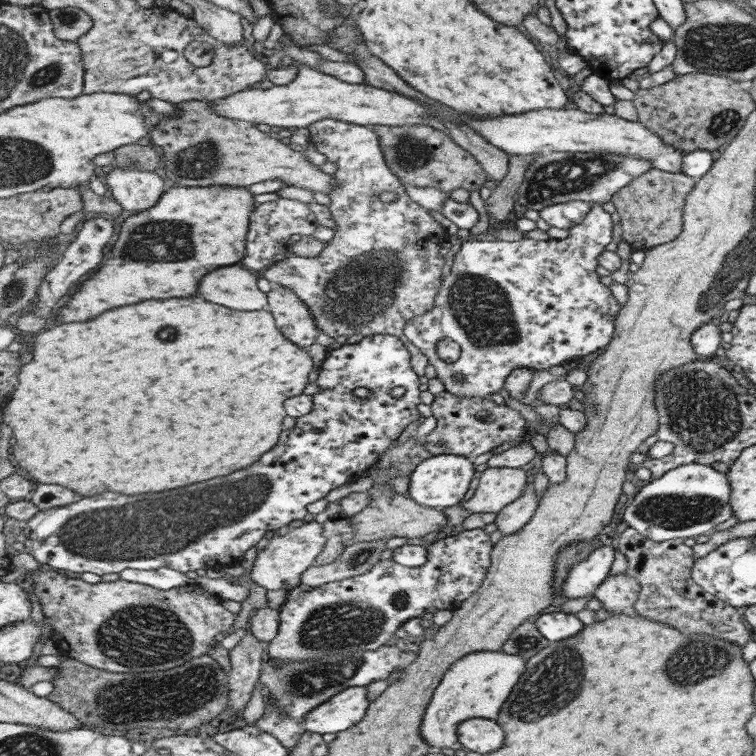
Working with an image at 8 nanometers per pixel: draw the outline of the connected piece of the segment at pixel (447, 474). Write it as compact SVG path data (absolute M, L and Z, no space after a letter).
M453 453L432 455L418 464L416 469L411 472L408 496L415 499L419 505L436 509L460 504L471 488L471 482L475 480L475 472L477 472L475 466L473 460L466 456Z

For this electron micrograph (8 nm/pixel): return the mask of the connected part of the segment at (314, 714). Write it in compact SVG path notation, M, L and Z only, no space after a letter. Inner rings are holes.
M367 687L347 688L299 720L307 731L319 734L338 733L358 725L370 708Z

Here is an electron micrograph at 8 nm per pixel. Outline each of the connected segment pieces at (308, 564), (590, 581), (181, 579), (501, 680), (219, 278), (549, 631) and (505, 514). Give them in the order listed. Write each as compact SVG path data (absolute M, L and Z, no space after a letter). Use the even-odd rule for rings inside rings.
M311 519L299 527L290 527L278 533L259 549L251 579L258 586L268 590L293 591L301 584L303 573L315 565L323 548L327 546L327 539L324 535L324 526Z
M611 546L595 549L583 561L575 564L561 586L565 598L579 598L595 591L595 588L608 576L614 551Z
M167 567L159 570L128 569L121 572L119 577L127 582L145 584L154 588L161 588L161 590L172 590L196 582L187 574Z
M503 650L474 652L454 662L426 710L422 722L422 736L438 750L464 748L458 737L460 724L474 718L497 720L503 705L522 680L525 670L526 660L522 656Z
M245 266L221 267L203 280L203 292L199 294L205 300L233 310L258 311L269 302L268 293L259 290L257 279L253 271L249 272Z
M559 610L545 612L534 621L541 634L553 642L575 636L584 627L575 614L564 614Z
M529 480L522 497L508 504L501 512L496 513L495 524L503 535L515 534L520 531L536 513L540 498L535 483Z

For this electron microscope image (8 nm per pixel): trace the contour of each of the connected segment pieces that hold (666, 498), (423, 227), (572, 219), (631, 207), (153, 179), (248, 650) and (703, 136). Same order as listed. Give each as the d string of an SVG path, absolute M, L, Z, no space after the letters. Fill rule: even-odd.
M682 464L681 466L667 470L656 479L650 479L637 488L637 493L631 496L631 503L624 509L622 518L633 530L641 536L646 536L649 540L661 542L673 537L678 539L694 538L699 534L713 534L713 527L731 514L728 506L729 485L725 474L719 473L705 464Z
M327 119L316 122L308 130L311 133L310 143L327 157L327 161L336 164L334 180L338 189L331 191L329 196L329 206L337 226L335 235L326 243L326 248L319 256L305 258L290 252L282 260L270 265L264 273L264 278L270 281L272 286L281 285L297 294L309 307L316 325L328 336L349 337L359 333L363 337L382 334L398 336L409 350L409 354L412 354L413 370L416 370L419 376L423 376L430 359L410 342L404 331L411 319L427 314L434 307L435 299L442 287L445 264L425 262L437 262L441 252L439 246L449 240L449 230L439 224L437 218L431 216L427 209L410 198L407 187L389 168L383 154L381 139L371 127ZM383 192L394 192L398 197L393 203L385 204L379 198Z
M563 201L540 211L540 218L555 228L569 230L585 220L590 213L591 204L587 202Z
M649 169L632 178L623 188L611 196L611 204L619 215L621 238L633 250L645 250L676 238L682 229L682 213L687 193L694 185L690 176Z
M111 167L105 185L118 207L133 215L155 207L162 200L166 192L163 177L162 171Z
M251 633L245 634L242 641L230 650L232 667L228 675L231 692L227 707L234 712L243 712L255 692L266 659L265 649L265 644Z
M702 73L676 75L661 86L638 89L633 102L638 121L644 128L683 154L693 150L717 153L731 142L747 116L755 110L751 95L739 88L739 82Z

